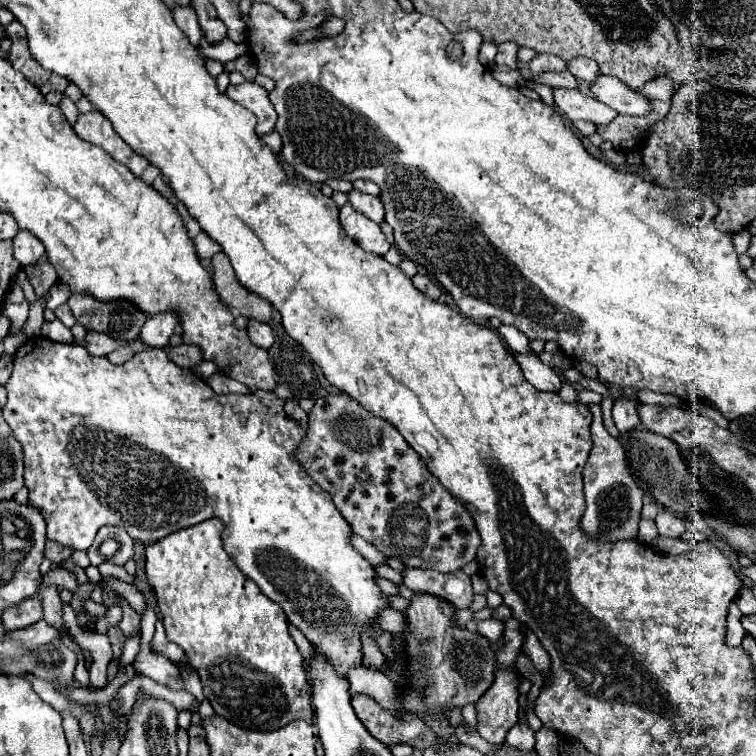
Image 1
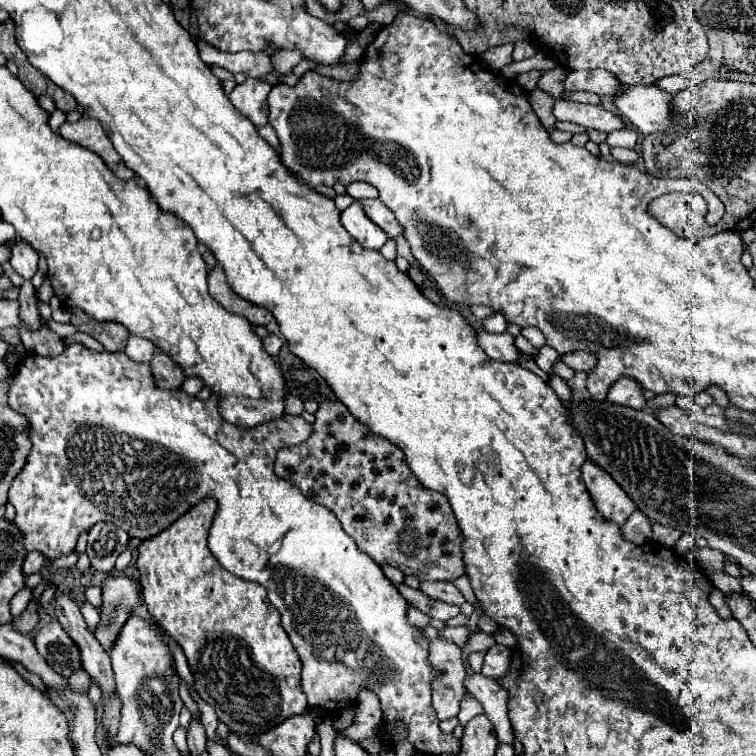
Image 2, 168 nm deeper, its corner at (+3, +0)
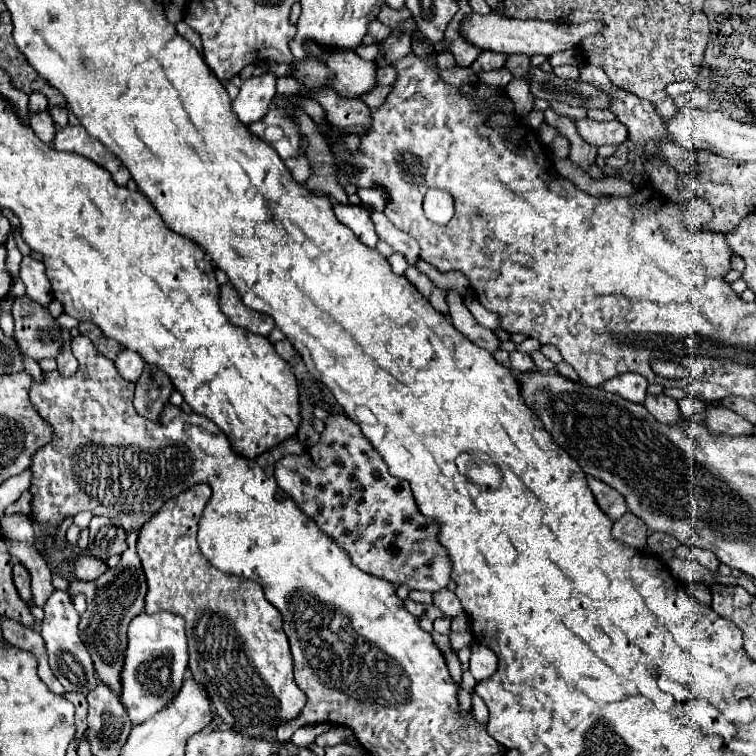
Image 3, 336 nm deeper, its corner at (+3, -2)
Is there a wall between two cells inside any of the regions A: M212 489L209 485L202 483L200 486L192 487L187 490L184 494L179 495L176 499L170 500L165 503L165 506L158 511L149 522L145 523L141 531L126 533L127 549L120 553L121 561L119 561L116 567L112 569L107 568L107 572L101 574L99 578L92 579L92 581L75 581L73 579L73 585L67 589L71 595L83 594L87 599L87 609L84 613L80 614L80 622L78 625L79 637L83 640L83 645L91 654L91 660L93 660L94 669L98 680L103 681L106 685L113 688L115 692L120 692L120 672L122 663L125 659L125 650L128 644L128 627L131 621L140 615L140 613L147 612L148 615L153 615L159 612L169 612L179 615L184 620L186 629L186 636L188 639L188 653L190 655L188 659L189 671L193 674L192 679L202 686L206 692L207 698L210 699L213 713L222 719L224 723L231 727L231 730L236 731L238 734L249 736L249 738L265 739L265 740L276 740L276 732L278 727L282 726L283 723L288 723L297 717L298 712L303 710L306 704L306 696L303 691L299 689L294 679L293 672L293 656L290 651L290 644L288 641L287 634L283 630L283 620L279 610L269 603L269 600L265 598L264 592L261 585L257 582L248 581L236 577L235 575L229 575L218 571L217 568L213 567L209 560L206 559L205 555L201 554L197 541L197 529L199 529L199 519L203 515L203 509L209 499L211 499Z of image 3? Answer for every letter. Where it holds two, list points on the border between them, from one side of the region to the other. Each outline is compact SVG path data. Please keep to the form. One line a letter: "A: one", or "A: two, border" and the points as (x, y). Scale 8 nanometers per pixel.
A: two, border (138, 532), (135, 550), (145, 575), (147, 587), (143, 599), (144, 611)

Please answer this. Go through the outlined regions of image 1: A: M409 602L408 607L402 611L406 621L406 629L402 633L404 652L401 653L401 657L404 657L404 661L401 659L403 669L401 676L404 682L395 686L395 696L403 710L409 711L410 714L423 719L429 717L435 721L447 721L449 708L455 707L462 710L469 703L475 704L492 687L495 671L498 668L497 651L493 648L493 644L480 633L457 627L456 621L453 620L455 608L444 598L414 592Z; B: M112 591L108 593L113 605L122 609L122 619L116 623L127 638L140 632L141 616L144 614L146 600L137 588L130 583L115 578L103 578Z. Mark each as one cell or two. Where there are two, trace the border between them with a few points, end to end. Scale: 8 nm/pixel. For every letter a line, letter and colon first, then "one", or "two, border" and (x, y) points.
A: one
B: two, border (112, 591), (117, 591), (140, 616)

